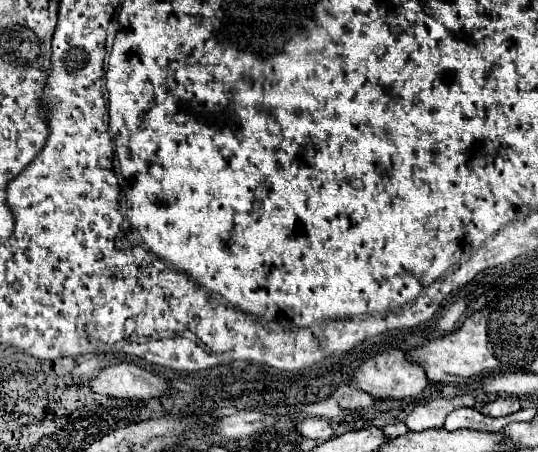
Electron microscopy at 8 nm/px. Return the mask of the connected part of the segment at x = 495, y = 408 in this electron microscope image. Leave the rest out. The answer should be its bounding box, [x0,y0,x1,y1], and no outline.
[478,398,522,416]

